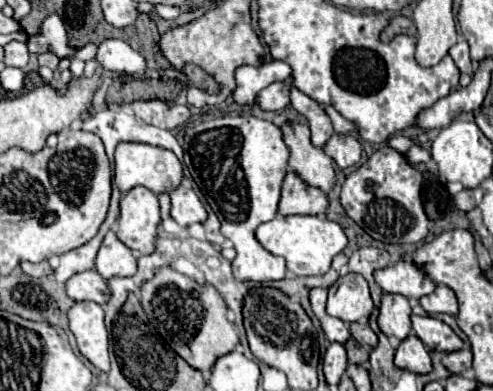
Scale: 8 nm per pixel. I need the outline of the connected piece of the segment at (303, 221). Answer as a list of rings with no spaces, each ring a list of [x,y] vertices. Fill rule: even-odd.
[[[278,214],[274,220],[258,226],[256,238],[268,252],[282,256],[286,260],[286,268],[298,276],[316,276],[316,274],[328,272],[332,258],[340,254],[348,244],[348,238],[340,228],[340,224],[334,220],[328,220],[324,214],[318,214],[318,216]]]

